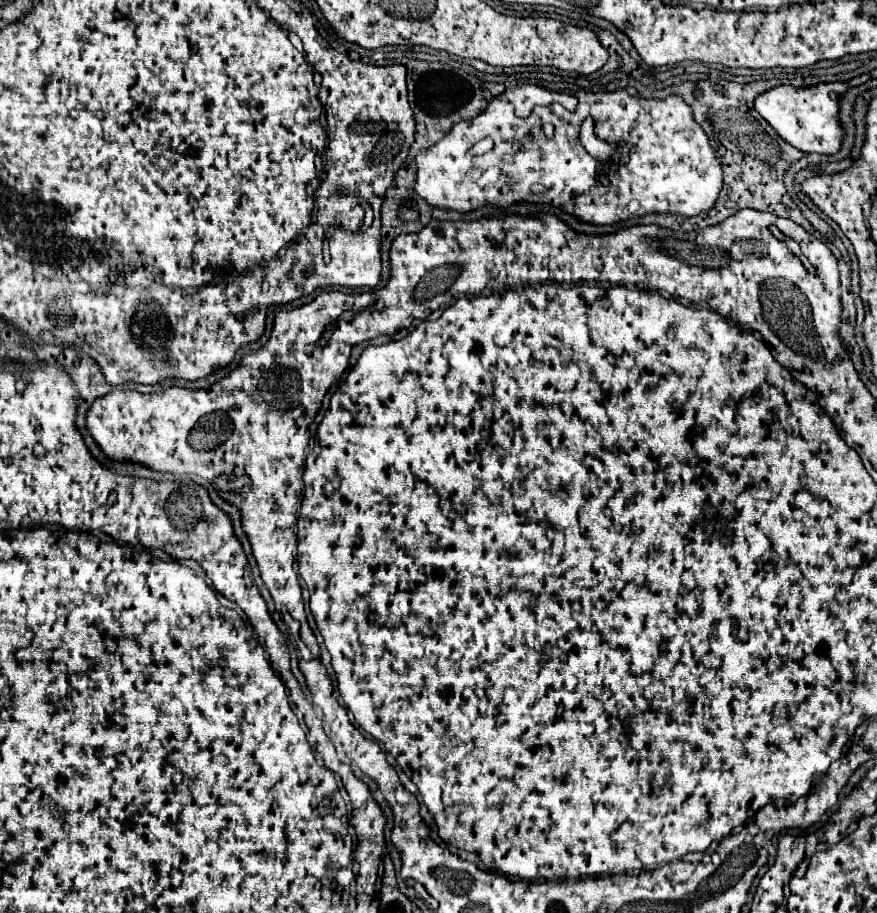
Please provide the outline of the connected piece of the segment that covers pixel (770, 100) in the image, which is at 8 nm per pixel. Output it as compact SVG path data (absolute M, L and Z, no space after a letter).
M823 82L823 84L800 88L777 86L757 96L755 110L791 146L803 152L837 154L845 140L845 130L839 122L839 94L843 94L843 86L839 86L839 82Z

